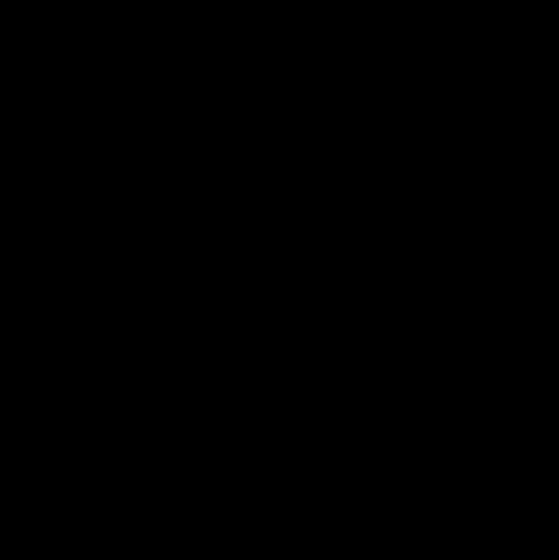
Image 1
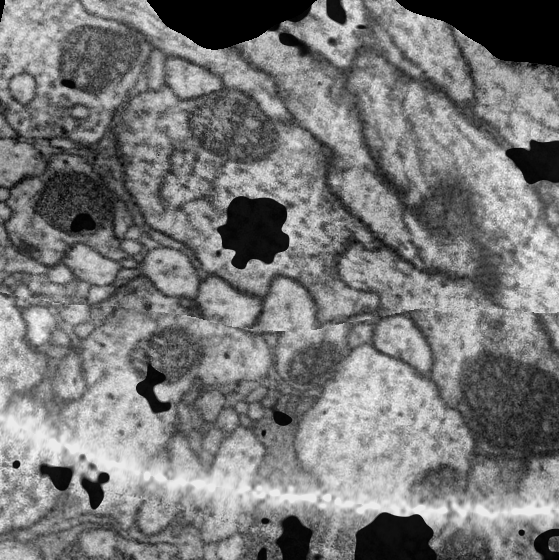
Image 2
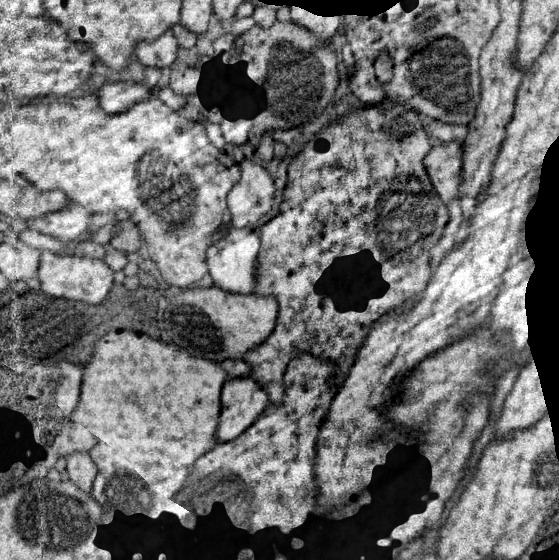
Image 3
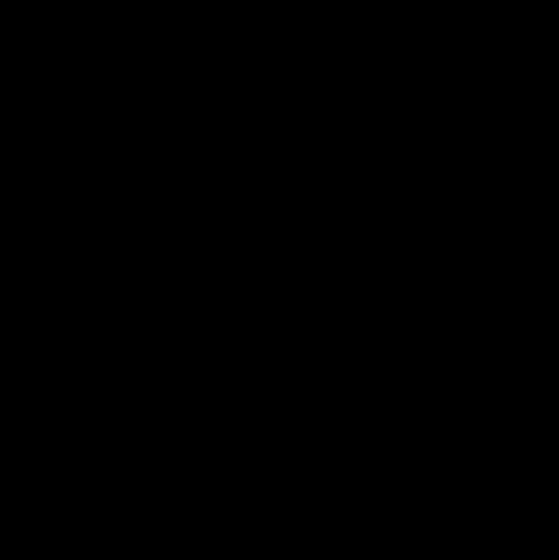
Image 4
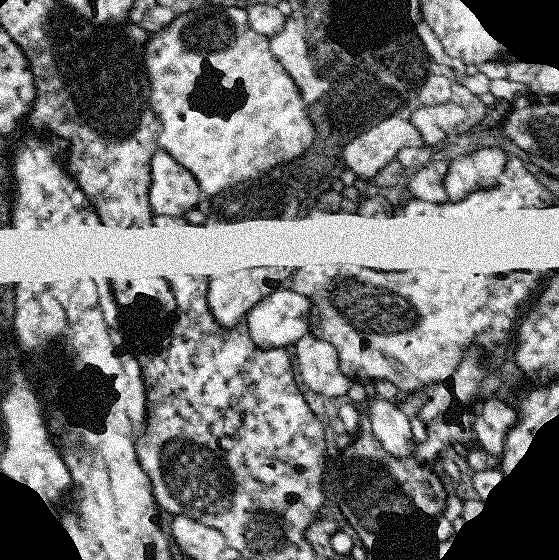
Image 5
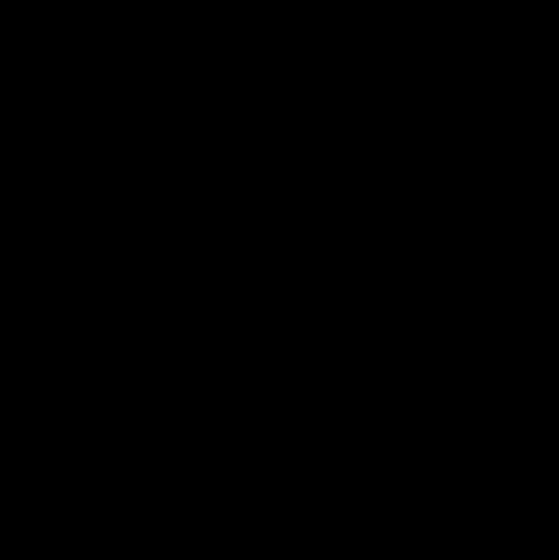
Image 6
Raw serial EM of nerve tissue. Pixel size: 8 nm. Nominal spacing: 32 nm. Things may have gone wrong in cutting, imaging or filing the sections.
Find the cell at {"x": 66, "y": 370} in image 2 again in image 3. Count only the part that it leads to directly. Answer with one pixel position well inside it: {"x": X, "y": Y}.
{"x": 114, "y": 97}

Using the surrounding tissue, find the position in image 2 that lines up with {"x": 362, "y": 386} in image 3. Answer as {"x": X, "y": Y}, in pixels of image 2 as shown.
{"x": 380, "y": 213}

